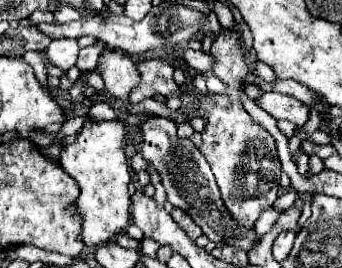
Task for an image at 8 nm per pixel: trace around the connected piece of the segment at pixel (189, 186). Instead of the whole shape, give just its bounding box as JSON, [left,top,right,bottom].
[127,114,259,250]

